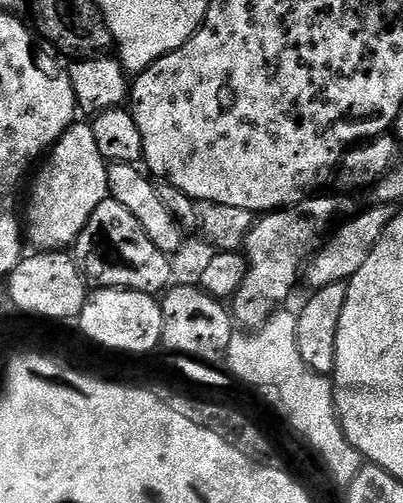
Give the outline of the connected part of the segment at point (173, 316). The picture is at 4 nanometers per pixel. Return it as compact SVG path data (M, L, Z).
M197 283L173 285L161 297L162 306L162 343L167 353L182 358L203 362L218 362L223 359L236 335L236 321L231 309L226 308L221 299L209 296Z

